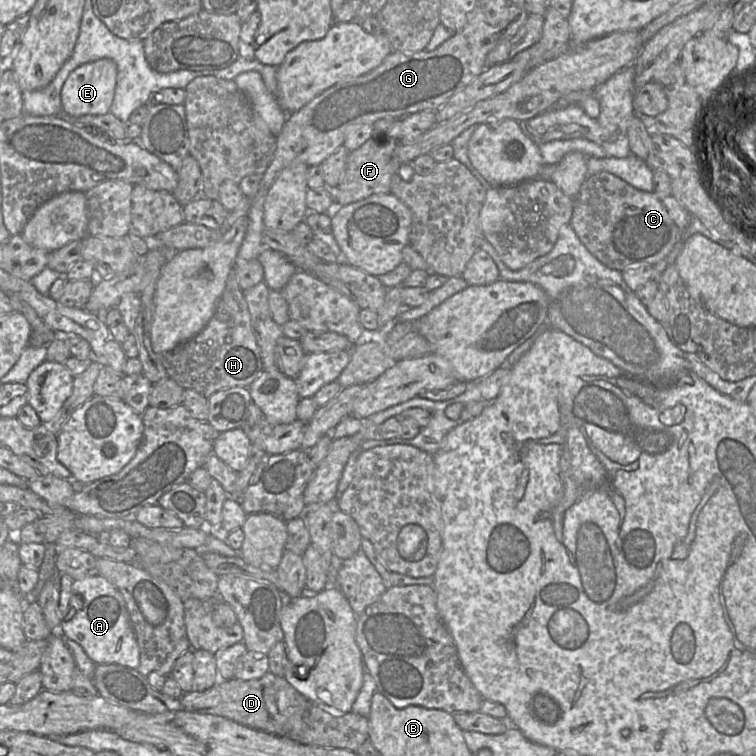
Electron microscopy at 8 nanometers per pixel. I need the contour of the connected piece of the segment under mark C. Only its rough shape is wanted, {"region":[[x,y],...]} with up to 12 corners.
{"region":[[601,172],[570,226],[608,268],[666,258],[690,222],[672,196]]}

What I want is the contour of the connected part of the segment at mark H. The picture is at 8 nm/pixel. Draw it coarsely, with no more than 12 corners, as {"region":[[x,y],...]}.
{"region":[[232,269],[204,329],[161,361],[207,398],[264,371]]}

